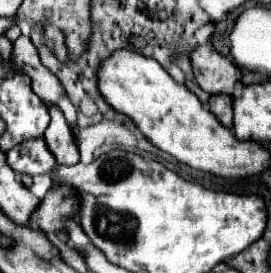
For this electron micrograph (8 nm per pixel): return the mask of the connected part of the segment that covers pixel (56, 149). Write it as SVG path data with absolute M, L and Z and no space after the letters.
M48 107L48 109L52 119L44 133L44 141L50 147L52 155L56 157L58 165L76 165L80 161L80 151L72 127L58 107Z

